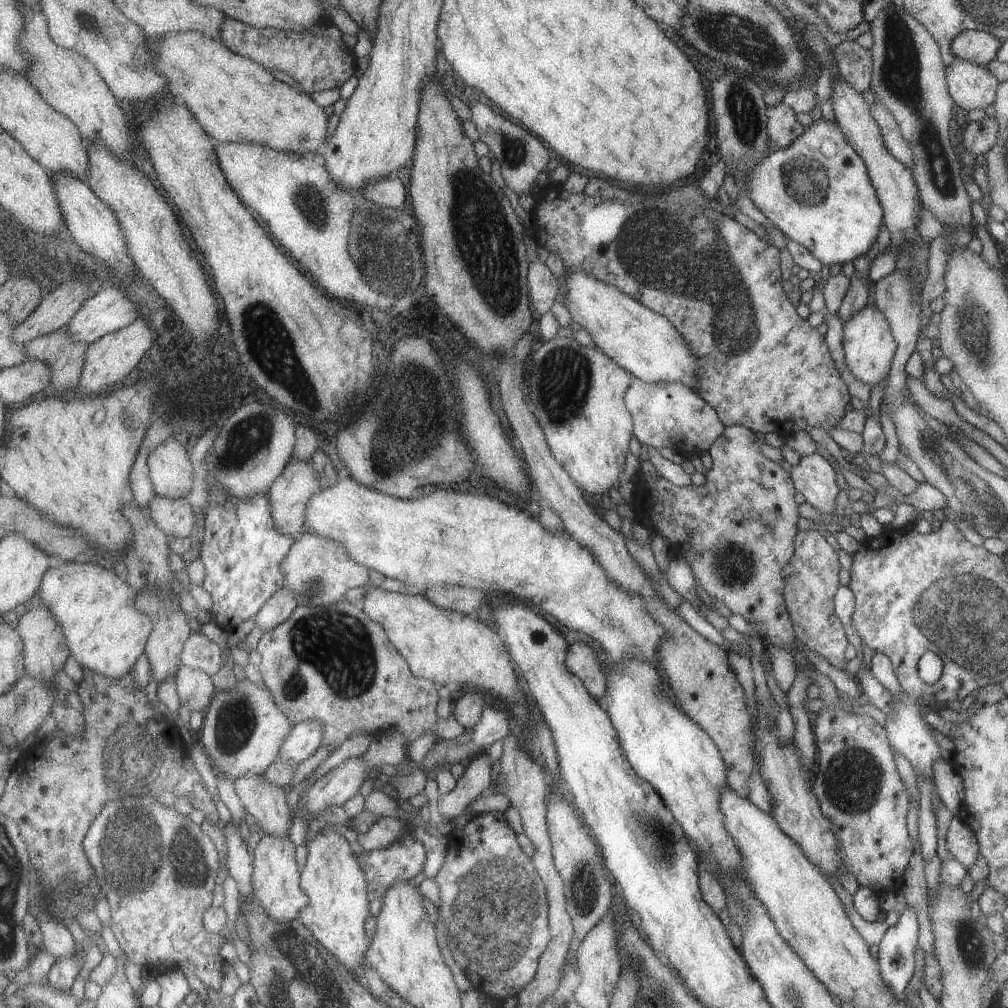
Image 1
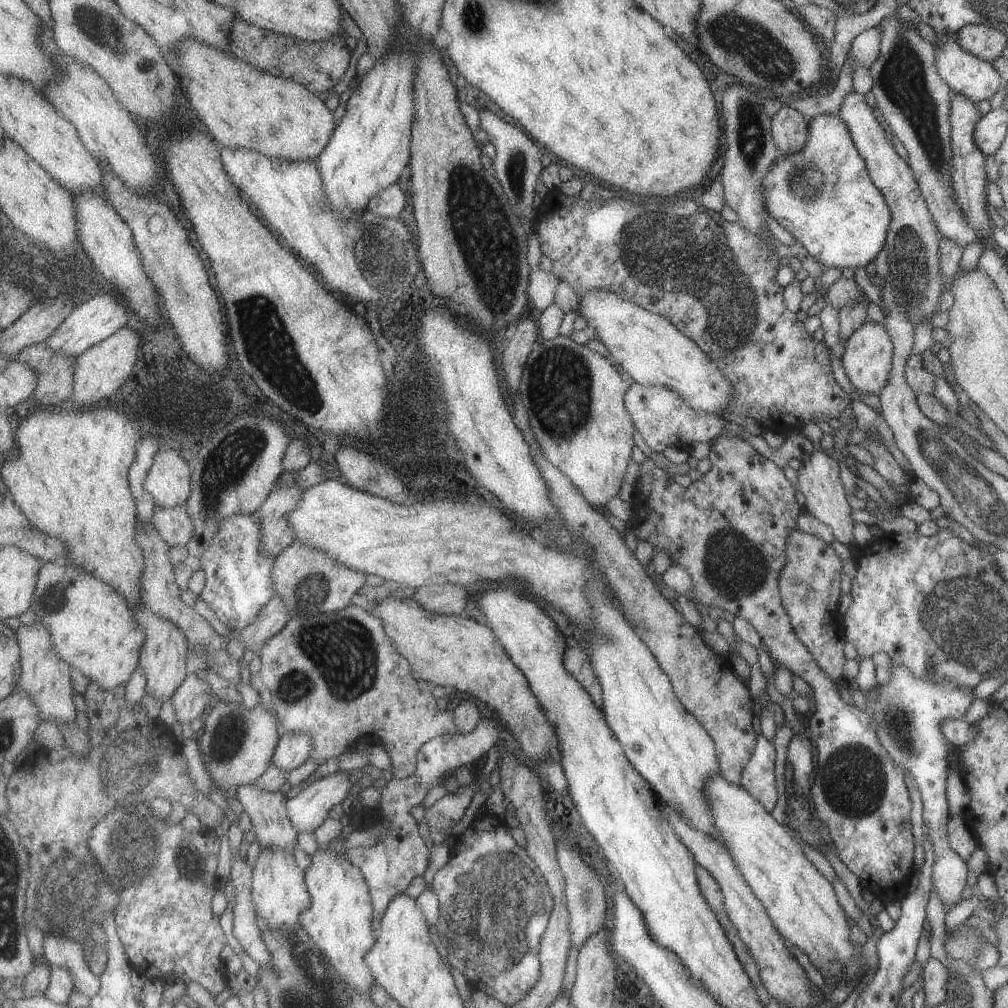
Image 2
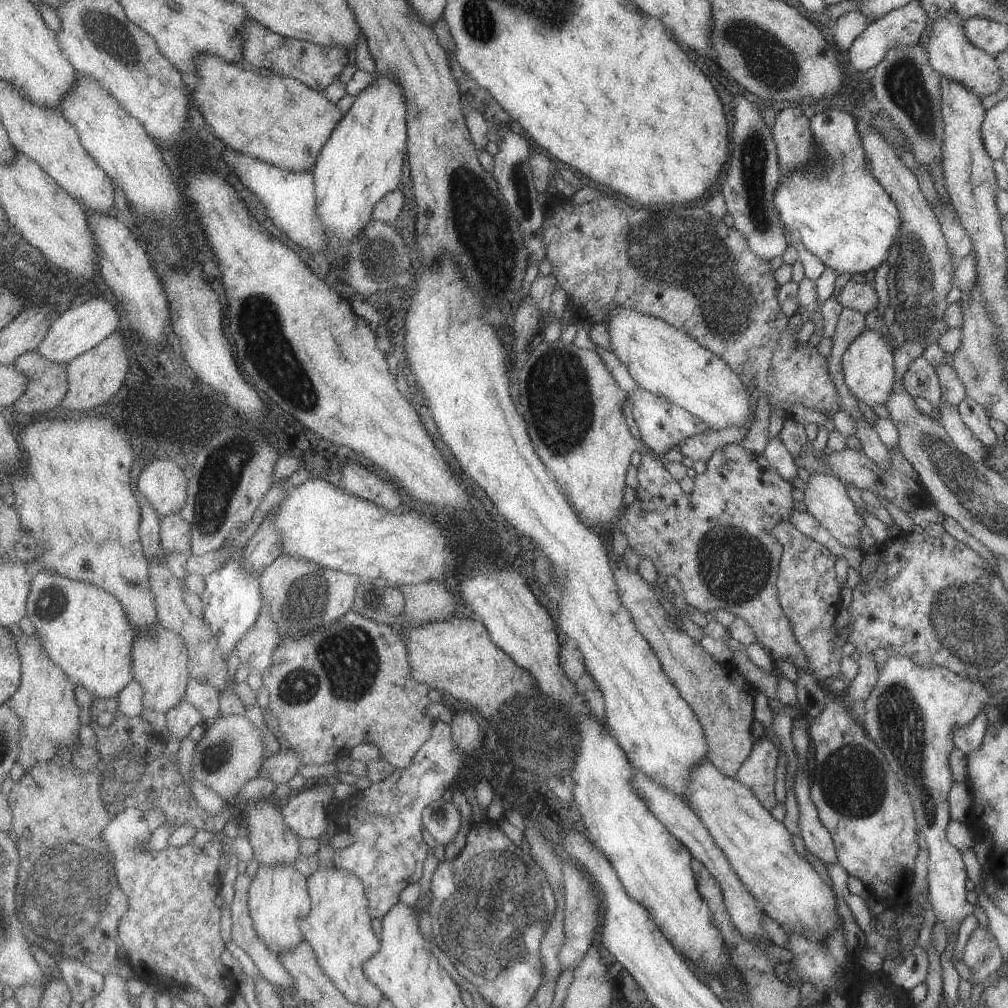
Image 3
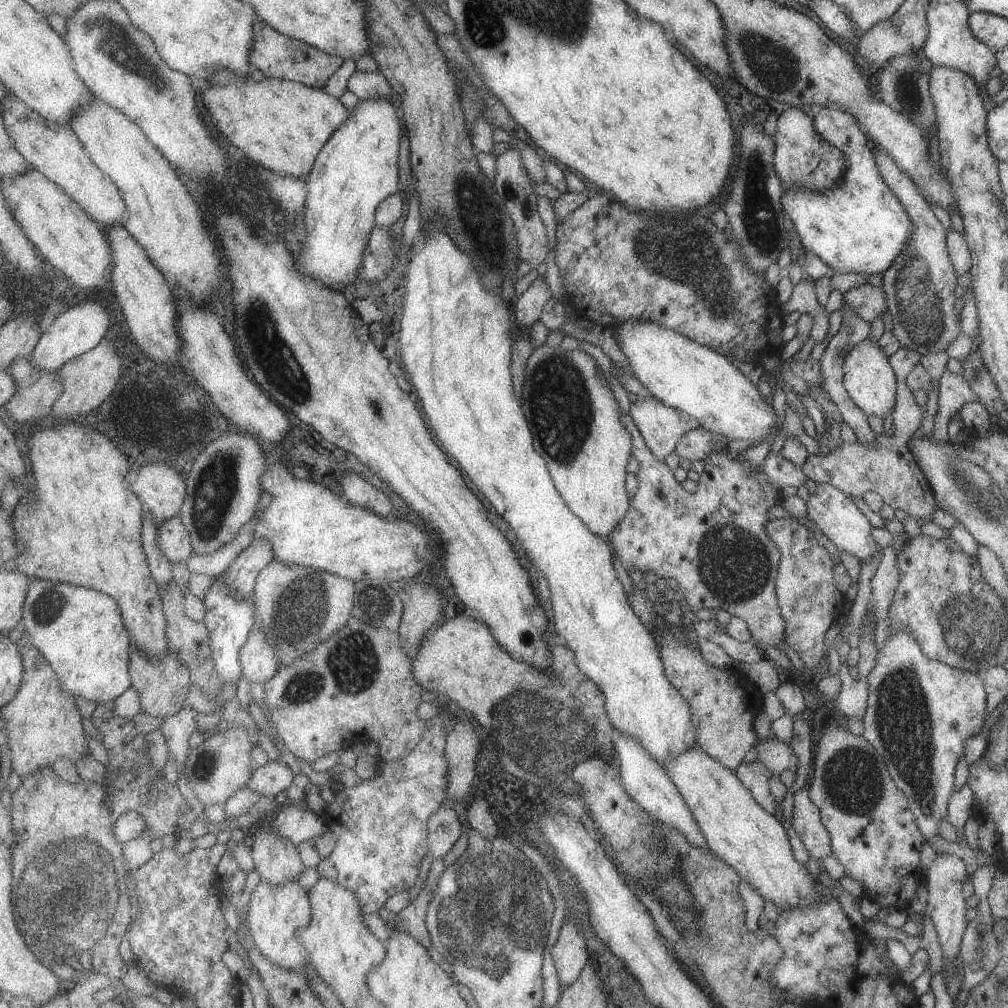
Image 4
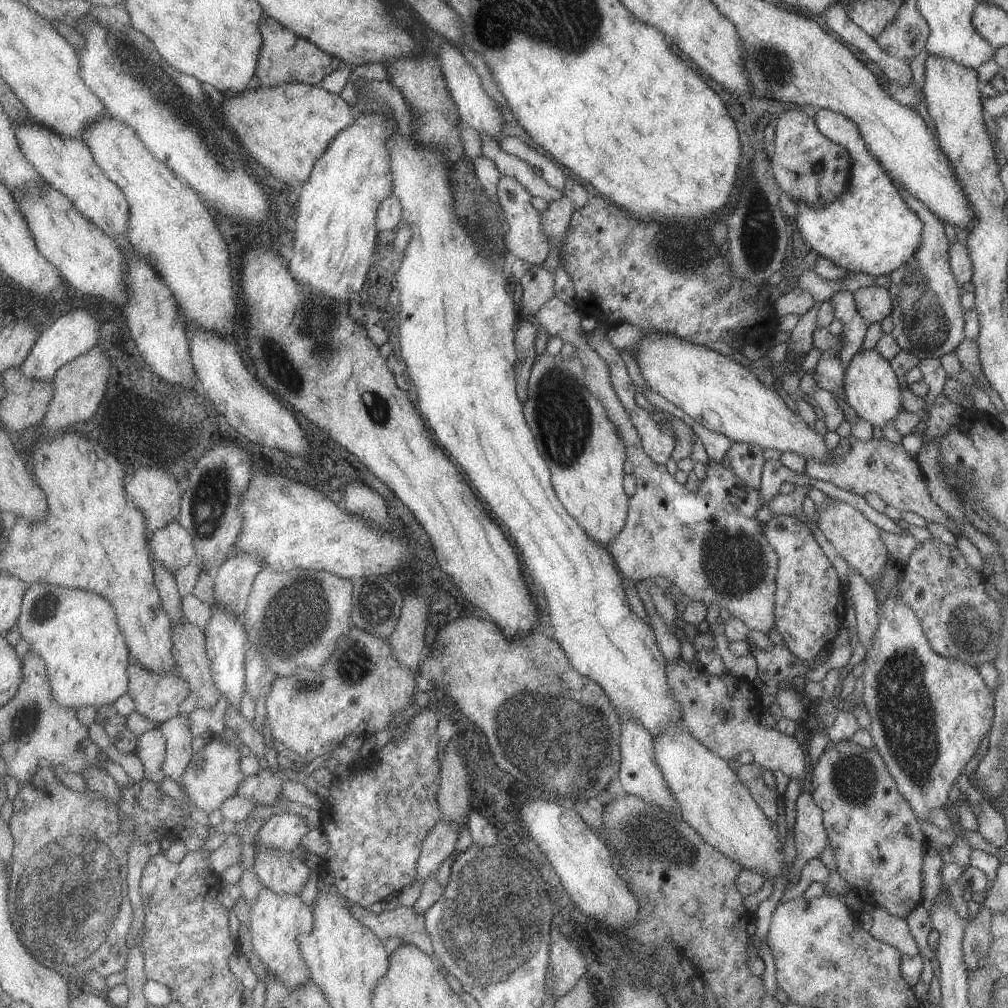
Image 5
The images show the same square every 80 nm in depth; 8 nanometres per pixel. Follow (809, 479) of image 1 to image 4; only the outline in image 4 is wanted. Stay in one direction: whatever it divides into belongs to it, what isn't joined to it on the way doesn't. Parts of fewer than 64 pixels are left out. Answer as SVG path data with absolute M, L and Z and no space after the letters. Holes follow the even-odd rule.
M817 483L816 487L817 490L807 498L806 512L819 531L823 532L823 535L833 542L837 549L855 556L860 565L879 553L881 548L869 536L872 527L867 518L853 504L852 498L829 484Z

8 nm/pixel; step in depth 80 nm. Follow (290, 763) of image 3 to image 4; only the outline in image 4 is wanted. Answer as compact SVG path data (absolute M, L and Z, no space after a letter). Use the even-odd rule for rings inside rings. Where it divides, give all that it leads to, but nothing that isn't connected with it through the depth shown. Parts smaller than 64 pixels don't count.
M277 758L257 766L249 781L249 786L263 796L273 798L277 792L287 790L293 784L295 772L285 762Z

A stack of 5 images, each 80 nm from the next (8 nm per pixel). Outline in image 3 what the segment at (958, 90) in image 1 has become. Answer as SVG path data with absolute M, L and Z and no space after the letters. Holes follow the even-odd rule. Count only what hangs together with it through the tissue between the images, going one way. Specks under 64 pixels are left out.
M948 12L942 13L928 23L931 29L931 38L926 44L928 63L938 75L969 89L975 96L981 97L996 93L1002 83L997 63L992 56L975 48L965 38L962 22L963 20L957 13Z

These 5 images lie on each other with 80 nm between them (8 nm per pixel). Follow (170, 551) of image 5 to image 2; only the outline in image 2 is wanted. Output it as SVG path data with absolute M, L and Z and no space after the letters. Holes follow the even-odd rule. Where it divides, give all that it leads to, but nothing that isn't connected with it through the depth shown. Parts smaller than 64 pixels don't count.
M185 505L175 508L156 506L152 520L161 536L172 546L186 545L194 535L194 522Z

